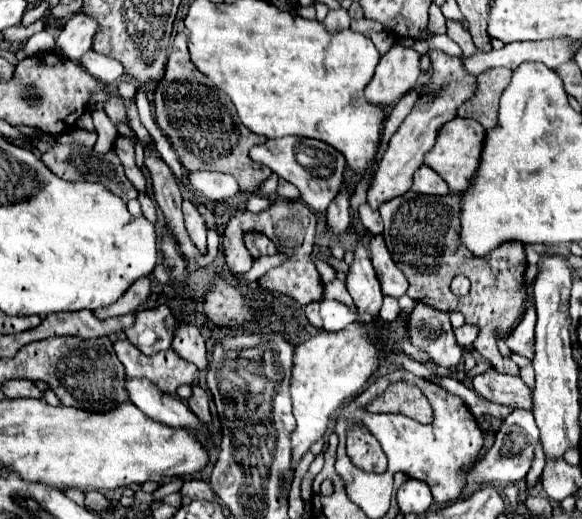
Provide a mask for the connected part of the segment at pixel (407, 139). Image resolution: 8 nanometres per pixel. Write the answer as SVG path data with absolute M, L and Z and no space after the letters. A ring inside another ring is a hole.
M430 52L430 58L432 58L432 86L438 90L436 94L436 100L432 104L416 104L412 108L412 112L404 118L404 122L400 124L400 128L396 130L396 134L390 138L388 142L388 148L378 164L378 170L374 174L374 182L370 184L370 190L368 190L368 204L372 206L372 210L378 210L380 204L392 200L392 198L398 198L402 194L406 194L412 186L412 174L416 172L418 166L422 166L422 158L424 154L434 146L434 138L440 130L440 126L448 120L452 120L456 116L456 108L472 98L474 94L474 88L476 88L476 78L470 78L464 70L462 70L462 60L460 58L452 58L444 52ZM440 86L444 86L444 90L440 90Z

